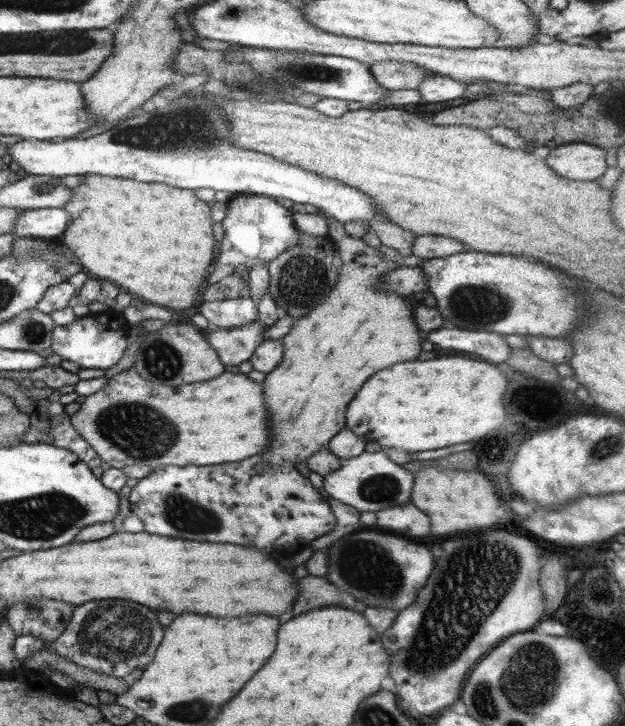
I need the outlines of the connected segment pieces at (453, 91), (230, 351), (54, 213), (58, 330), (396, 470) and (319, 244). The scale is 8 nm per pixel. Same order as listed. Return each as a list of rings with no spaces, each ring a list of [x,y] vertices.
[[[431,74],[422,80],[422,84],[418,84],[417,92],[420,92],[422,103],[438,103],[461,98],[467,88],[468,83]]]
[[[257,320],[242,327],[214,329],[205,332],[205,337],[225,365],[239,366],[249,360],[258,345],[265,341],[264,332],[269,327]]]
[[[63,208],[22,210],[16,220],[13,235],[16,238],[38,238],[58,242],[68,228],[68,212]]]
[[[108,309],[100,314],[89,314],[68,324],[54,327],[52,350],[63,360],[78,364],[80,368],[100,368],[107,370],[126,354],[128,350],[128,334],[130,325],[122,312]]]
[[[382,450],[364,452],[360,456],[343,459],[342,467],[323,477],[323,487],[331,498],[348,504],[360,512],[378,512],[395,505],[411,504],[411,488],[415,474],[394,464]]]
[[[297,232],[297,244],[286,249],[277,259],[268,263],[270,275],[269,287],[267,288],[276,306],[281,306],[295,320],[308,315],[316,305],[322,304],[330,289],[340,279],[340,252],[332,243],[328,235],[316,238]]]

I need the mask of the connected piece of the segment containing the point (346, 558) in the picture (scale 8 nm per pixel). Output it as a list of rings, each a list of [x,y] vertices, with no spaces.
[[[361,527],[342,536],[326,549],[330,566],[325,578],[364,602],[367,607],[378,606],[398,611],[408,608],[432,574],[434,556],[426,546],[398,536],[401,535],[388,534],[377,527]]]

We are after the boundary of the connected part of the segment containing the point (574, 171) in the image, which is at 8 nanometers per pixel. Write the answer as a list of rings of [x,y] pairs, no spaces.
[[[568,143],[551,149],[544,162],[568,180],[597,180],[606,172],[606,150],[586,143]]]

